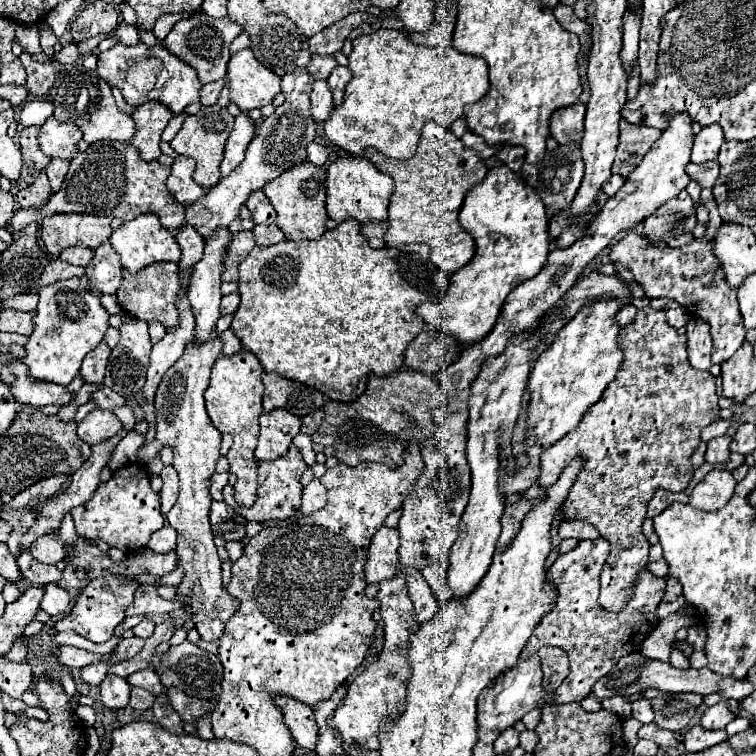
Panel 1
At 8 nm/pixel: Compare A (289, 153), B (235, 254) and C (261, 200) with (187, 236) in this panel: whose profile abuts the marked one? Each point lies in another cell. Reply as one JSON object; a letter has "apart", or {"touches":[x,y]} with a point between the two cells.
{"A":{"touches":[195,230]},"B":"apart","C":"apart"}

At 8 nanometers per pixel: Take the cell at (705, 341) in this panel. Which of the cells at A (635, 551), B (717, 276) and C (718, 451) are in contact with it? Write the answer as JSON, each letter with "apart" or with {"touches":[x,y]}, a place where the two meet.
{"A":{"touches":[688,356]},"B":{"touches":[709,332]},"C":"apart"}

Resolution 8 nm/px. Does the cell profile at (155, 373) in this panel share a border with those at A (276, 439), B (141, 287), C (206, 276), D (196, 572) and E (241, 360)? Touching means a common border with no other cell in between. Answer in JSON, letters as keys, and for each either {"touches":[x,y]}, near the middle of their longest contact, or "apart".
{"A":"apart","B":{"touches":[179,314]},"C":{"touches":[193,316]},"D":{"touches":[169,368]},"E":"apart"}

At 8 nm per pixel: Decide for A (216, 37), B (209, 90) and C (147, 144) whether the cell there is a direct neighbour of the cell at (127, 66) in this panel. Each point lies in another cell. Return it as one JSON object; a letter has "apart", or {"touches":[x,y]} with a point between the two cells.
{"A":{"touches":[182,60]},"B":{"touches":[198,93]},"C":{"touches":[157,102]}}

